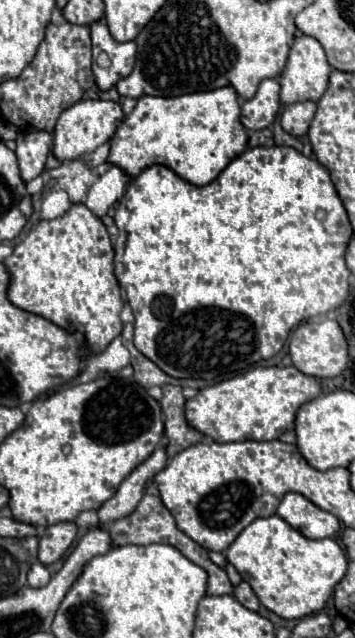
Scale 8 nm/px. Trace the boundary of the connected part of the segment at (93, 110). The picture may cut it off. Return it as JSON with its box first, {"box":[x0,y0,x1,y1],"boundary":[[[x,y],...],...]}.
{"box":[54,99,124,161],"boundary":[[[82,99],[76,105],[62,111],[56,129],[54,129],[54,155],[60,161],[66,159],[78,159],[86,153],[92,153],[96,147],[106,143],[114,131],[118,129],[120,121],[124,119],[124,111],[120,103],[116,101],[104,101],[104,99]]]}

